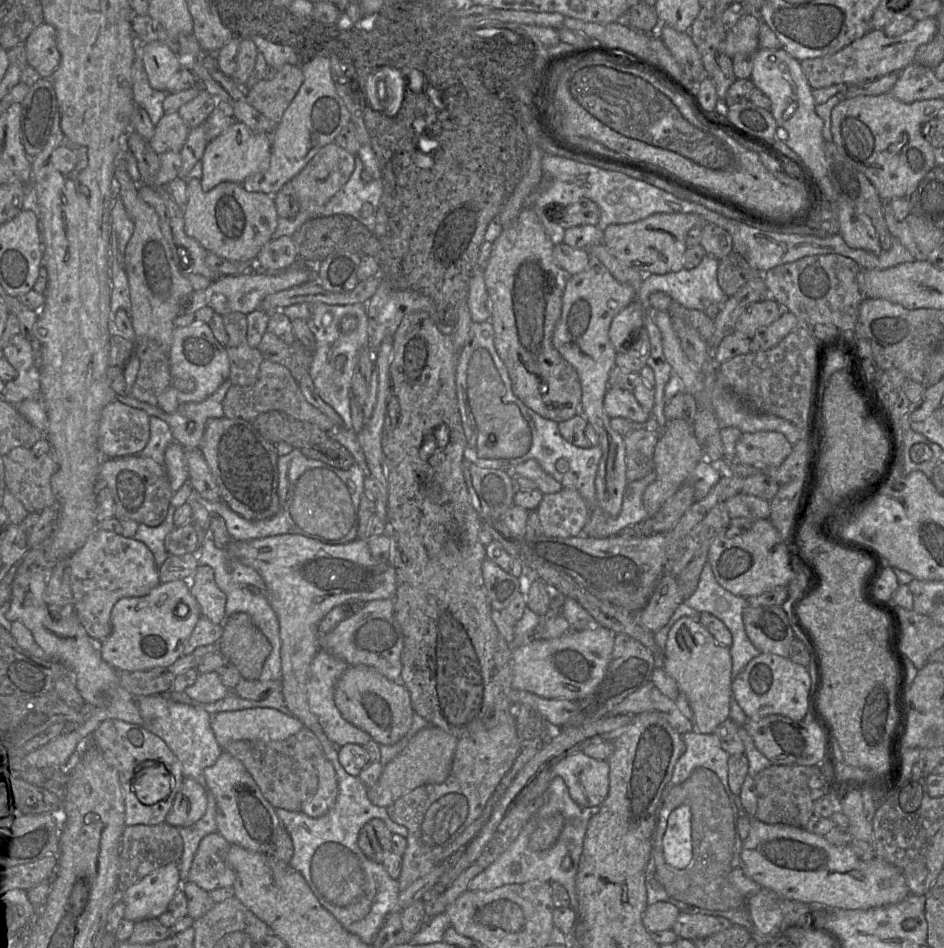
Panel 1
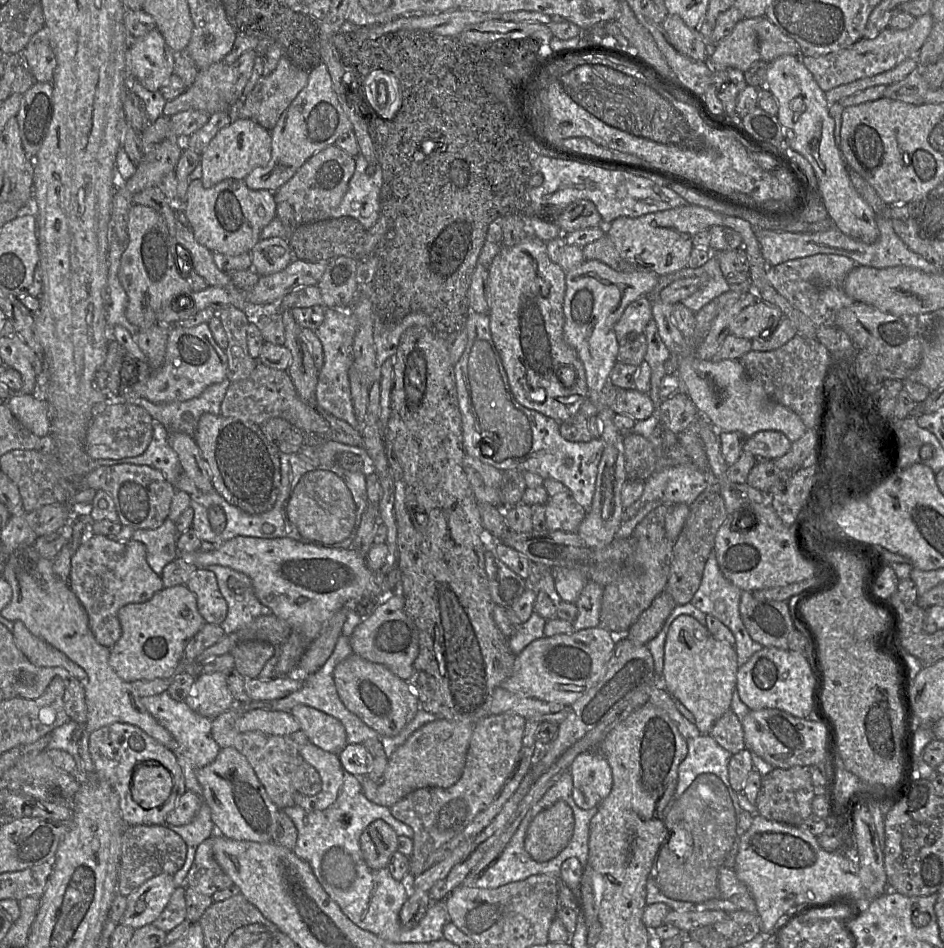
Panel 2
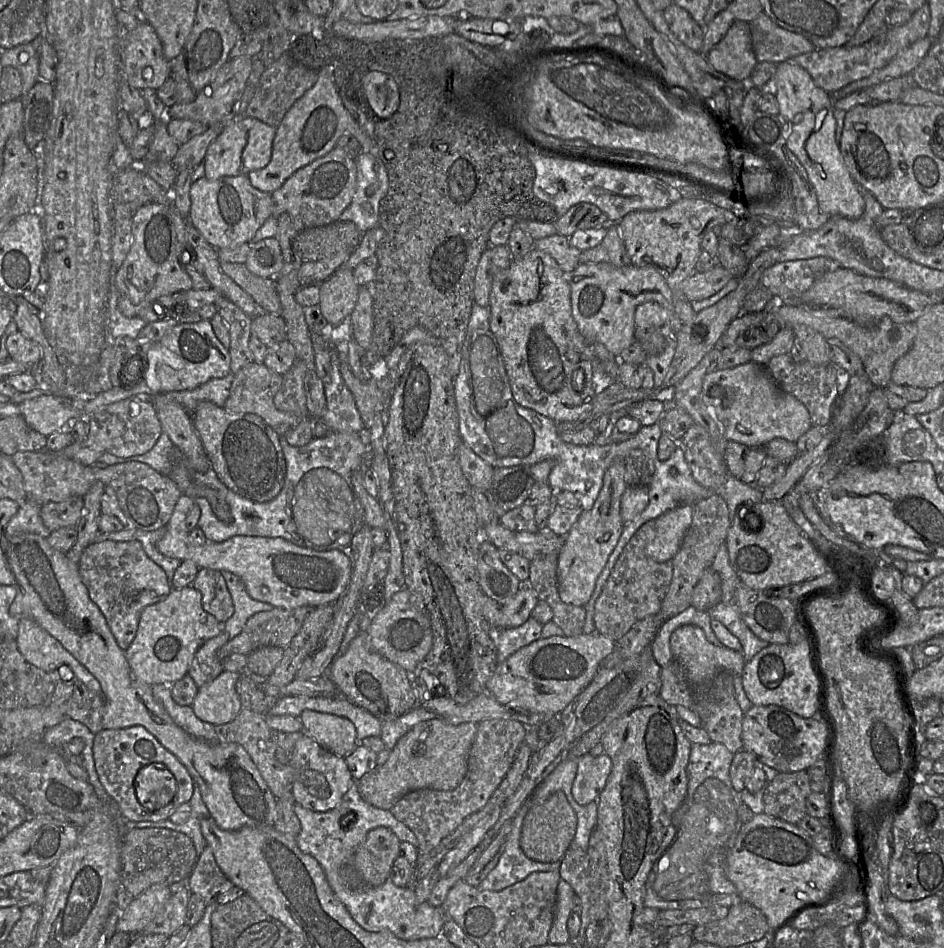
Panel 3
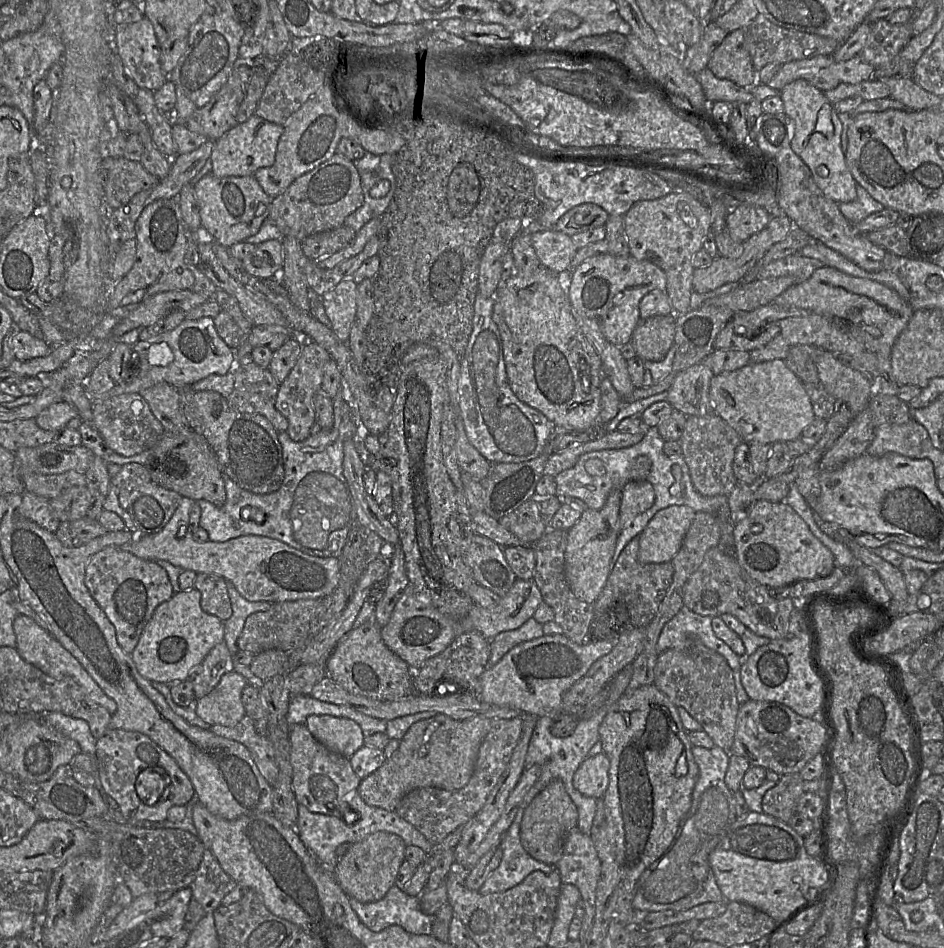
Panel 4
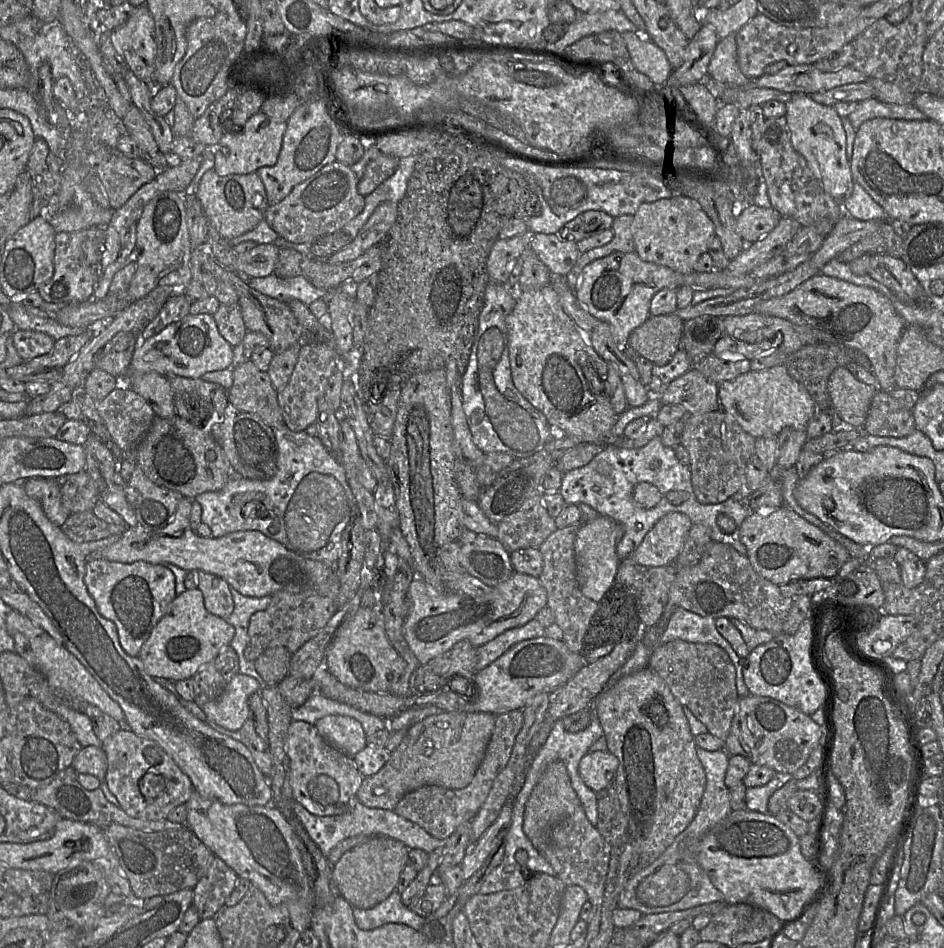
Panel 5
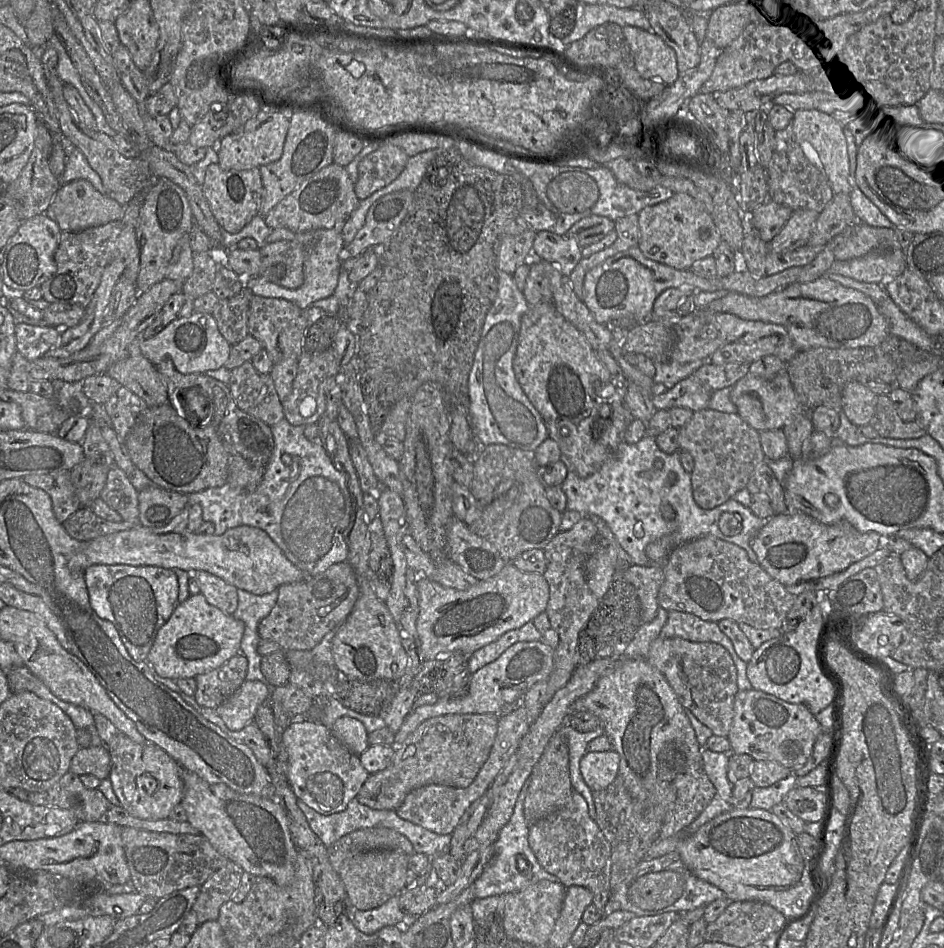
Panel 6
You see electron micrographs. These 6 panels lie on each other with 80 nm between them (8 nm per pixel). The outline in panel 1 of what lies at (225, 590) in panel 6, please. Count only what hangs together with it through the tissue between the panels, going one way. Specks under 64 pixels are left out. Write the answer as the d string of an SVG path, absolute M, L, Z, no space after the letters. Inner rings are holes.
M199 565L188 583L189 590L200 607L201 616L214 624L223 623L226 595L217 587L213 569Z

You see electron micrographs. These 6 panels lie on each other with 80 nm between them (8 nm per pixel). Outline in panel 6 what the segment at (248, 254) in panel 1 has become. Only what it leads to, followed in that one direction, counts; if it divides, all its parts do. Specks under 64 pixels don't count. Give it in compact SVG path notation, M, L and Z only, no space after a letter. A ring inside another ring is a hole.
M218 163L207 167L202 191L221 229L232 234L241 231L254 216L259 215L264 196L259 168L224 171Z

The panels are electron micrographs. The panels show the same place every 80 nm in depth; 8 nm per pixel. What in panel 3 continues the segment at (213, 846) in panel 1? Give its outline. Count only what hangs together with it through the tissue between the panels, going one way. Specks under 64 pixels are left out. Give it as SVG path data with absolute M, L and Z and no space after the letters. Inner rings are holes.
M209 845L203 849L186 881L187 888L199 895L208 905L215 902L219 894L234 887L218 867Z

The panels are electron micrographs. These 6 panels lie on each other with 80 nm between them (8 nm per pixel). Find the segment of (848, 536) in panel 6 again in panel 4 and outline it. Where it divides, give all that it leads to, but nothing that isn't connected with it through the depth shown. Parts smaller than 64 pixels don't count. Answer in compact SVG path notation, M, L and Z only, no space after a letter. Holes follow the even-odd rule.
M755 501L745 517L735 523L734 555L748 575L769 589L830 575L835 566L832 552L811 532L806 522L784 502Z

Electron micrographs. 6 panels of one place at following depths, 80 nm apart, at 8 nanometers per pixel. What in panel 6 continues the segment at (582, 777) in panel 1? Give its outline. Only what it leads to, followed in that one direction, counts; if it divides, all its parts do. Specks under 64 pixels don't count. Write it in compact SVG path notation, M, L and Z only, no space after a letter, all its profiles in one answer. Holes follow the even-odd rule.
M615 750L587 752L581 759L580 770L592 791L603 790L619 775L620 755Z

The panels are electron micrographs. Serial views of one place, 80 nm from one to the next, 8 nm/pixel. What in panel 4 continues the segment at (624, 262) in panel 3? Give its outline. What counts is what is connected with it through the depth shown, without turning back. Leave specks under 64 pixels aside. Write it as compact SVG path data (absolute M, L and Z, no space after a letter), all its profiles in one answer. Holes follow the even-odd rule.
M610 215L605 224L606 237L598 242L591 243L578 249L571 262L570 273L585 260L599 254L612 254L615 256L630 256L630 249L625 234L624 217Z

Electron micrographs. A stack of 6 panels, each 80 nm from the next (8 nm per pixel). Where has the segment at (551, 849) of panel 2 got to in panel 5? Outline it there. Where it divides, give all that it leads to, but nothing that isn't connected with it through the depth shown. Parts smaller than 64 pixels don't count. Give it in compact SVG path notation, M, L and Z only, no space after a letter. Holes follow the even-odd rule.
M554 761L545 769L526 803L523 831L534 847L543 853L552 827L571 816L580 805L581 802L572 787L566 765L562 761Z

